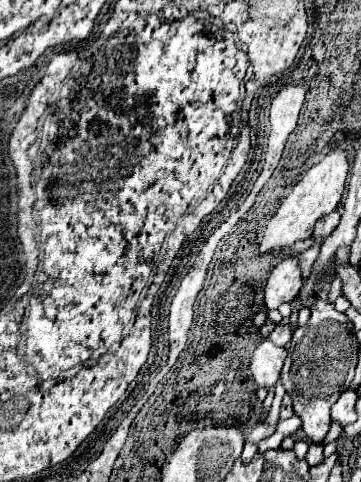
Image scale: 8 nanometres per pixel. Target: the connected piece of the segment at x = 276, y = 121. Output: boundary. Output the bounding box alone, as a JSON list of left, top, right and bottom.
[269,86,305,142]

